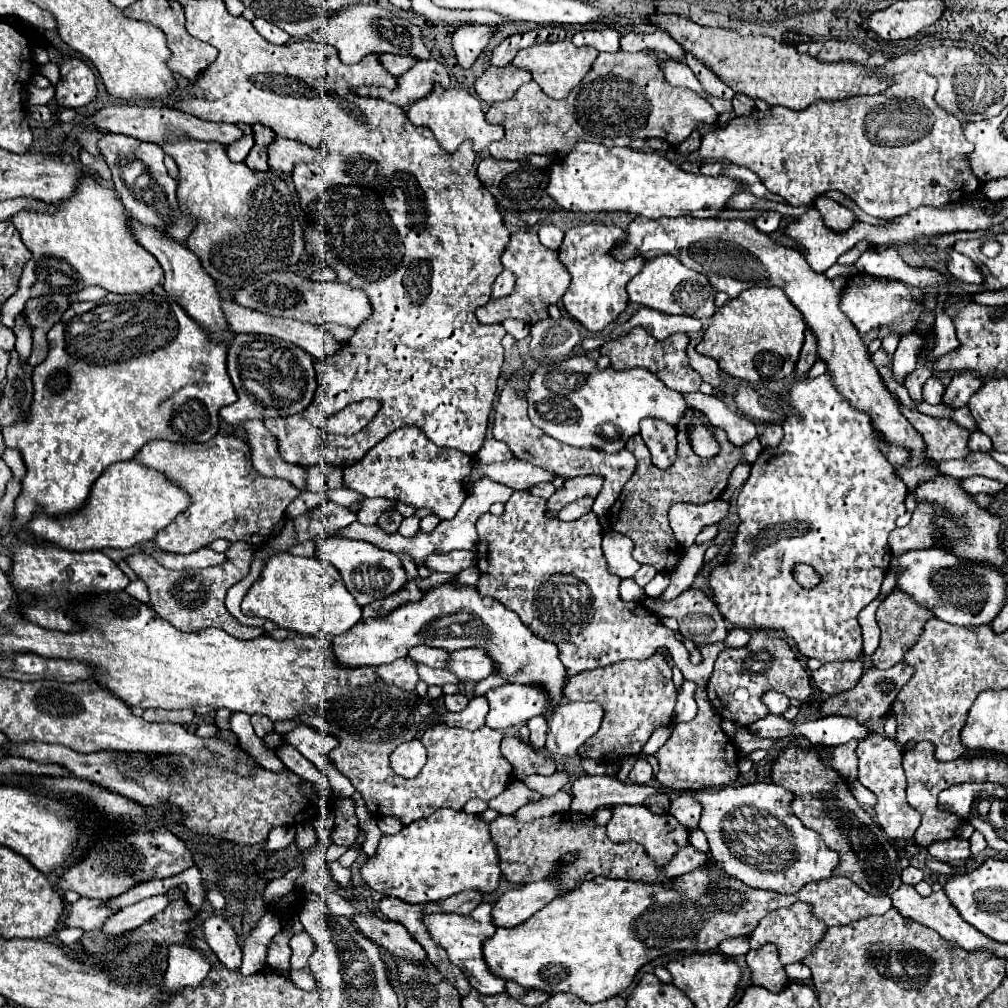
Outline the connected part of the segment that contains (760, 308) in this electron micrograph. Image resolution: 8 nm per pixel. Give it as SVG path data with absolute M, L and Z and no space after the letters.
M752 287L748 291L742 291L736 299L728 299L714 315L710 325L704 331L702 341L696 345L698 353L704 353L718 361L720 369L728 373L730 377L738 377L742 381L748 381L752 385L760 381L770 379L784 379L790 375L796 367L800 347L804 343L804 329L806 323L800 315L800 311L786 299L786 293L778 287Z

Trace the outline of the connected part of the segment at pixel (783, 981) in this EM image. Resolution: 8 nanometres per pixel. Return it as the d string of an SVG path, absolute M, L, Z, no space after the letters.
M764 945L760 949L752 949L746 955L746 963L752 969L754 985L762 985L774 993L782 991L792 979L786 975L784 965L778 961L778 951L774 945Z

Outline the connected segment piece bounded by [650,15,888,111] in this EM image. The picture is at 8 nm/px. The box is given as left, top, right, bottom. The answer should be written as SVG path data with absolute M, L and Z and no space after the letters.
M654 15L650 17L650 23L670 33L688 53L698 57L708 69L716 71L716 75L720 75L720 79L724 79L724 83L736 93L762 99L768 105L784 105L788 109L802 111L818 99L838 101L848 99L850 95L870 95L884 91L888 85L884 75L878 75L874 69L850 61L822 63L808 53L798 53L792 45L774 41L772 37L740 37L736 31L702 27L680 15Z

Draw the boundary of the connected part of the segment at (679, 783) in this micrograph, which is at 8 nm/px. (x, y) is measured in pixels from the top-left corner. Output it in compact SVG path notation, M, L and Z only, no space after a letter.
M704 687L696 689L698 715L690 723L676 723L672 737L656 753L660 771L656 779L662 787L672 791L702 791L710 787L726 787L738 781L738 749L720 727L720 717L708 703Z

